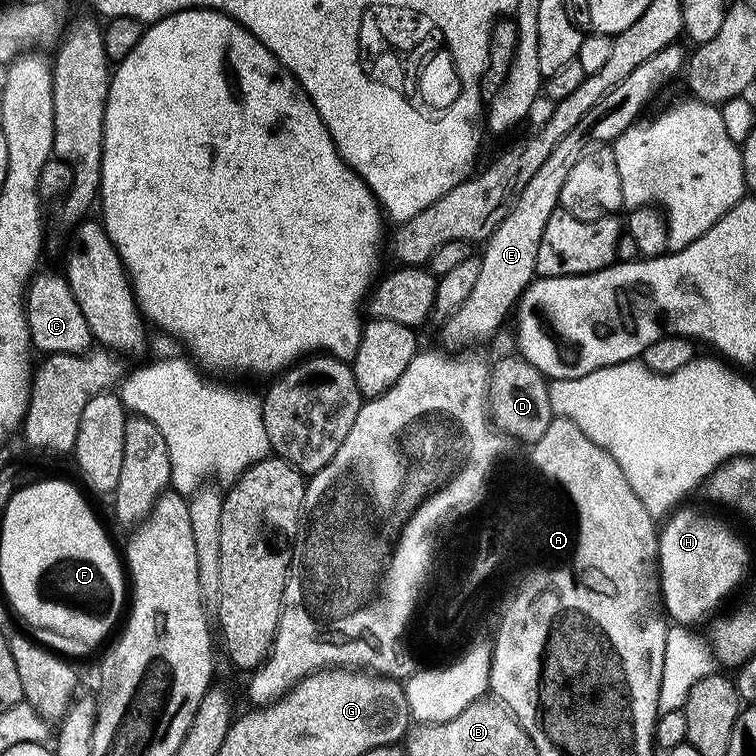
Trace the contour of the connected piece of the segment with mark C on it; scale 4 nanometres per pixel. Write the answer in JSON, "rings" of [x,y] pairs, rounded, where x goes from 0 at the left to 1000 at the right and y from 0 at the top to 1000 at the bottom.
{"rings":[[[49,358],[37,377],[33,392],[36,405],[37,439],[41,442],[41,456],[56,468],[98,467],[106,470],[123,456],[123,447],[114,421],[98,396],[89,370],[81,361]]]}

